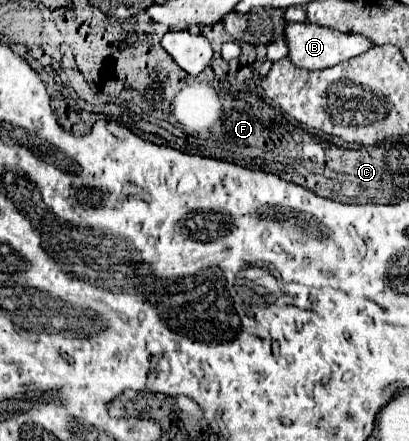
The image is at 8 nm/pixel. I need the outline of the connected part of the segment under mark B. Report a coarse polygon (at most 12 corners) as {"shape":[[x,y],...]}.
{"shape":[[286,22],[290,61],[326,69],[372,41],[314,23]]}

